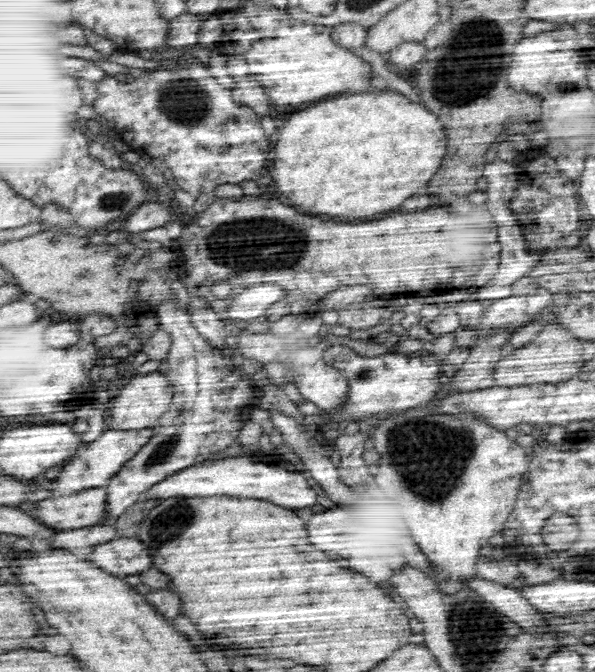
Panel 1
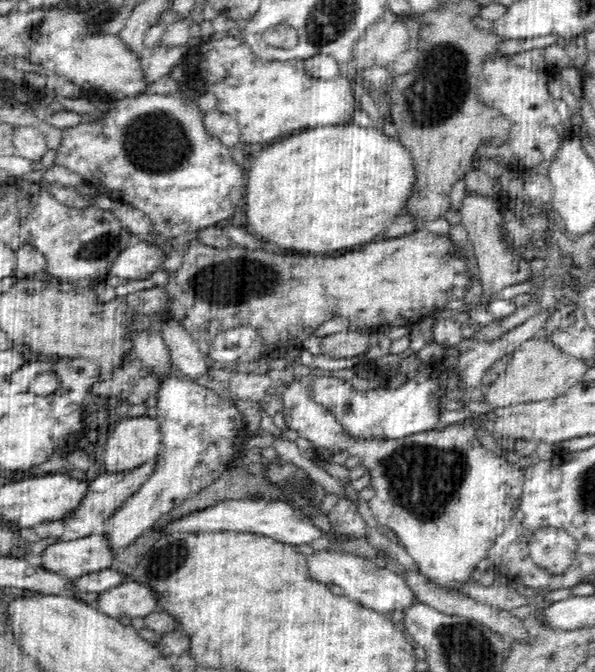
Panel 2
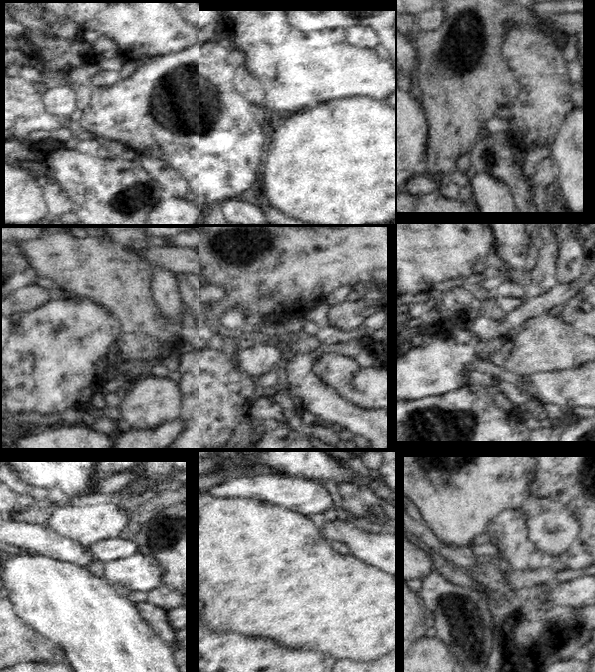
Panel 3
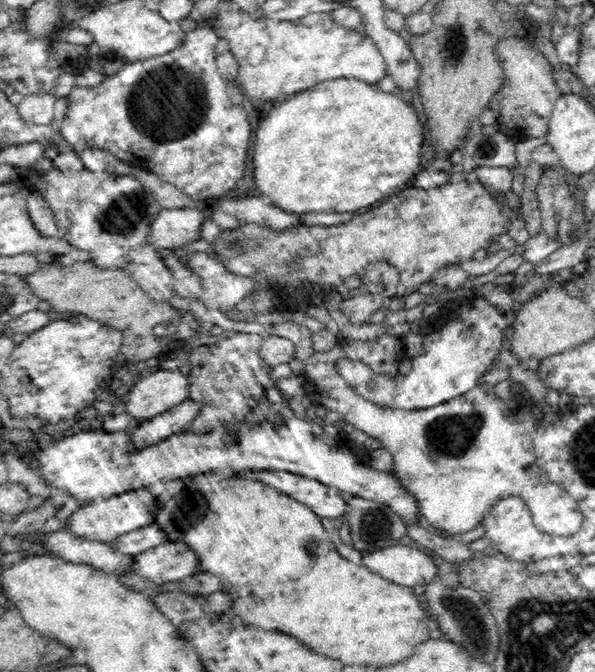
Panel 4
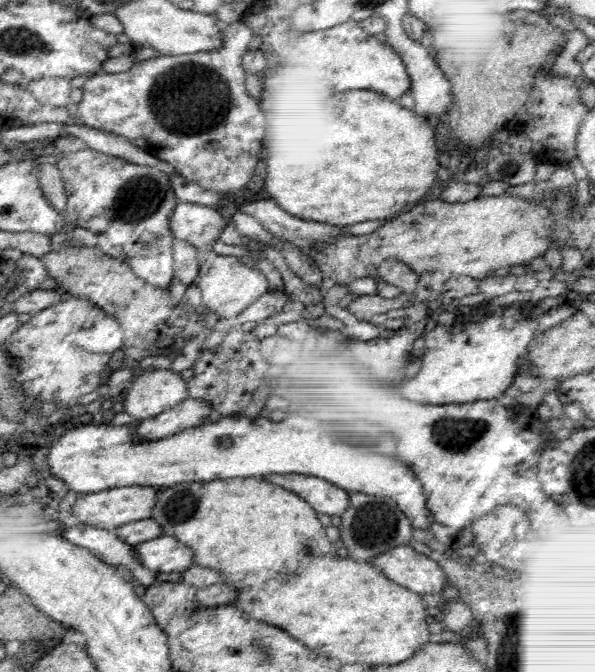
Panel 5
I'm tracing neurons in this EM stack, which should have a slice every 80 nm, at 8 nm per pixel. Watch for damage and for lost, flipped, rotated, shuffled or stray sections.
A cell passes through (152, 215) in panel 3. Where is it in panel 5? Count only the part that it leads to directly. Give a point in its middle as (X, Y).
(195, 223)

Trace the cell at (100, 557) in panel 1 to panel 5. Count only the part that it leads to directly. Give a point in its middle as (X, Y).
(162, 555)

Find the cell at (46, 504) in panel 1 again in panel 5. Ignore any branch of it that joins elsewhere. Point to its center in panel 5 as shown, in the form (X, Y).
(110, 509)

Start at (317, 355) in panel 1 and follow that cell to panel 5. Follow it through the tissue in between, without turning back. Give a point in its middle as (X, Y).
(469, 458)

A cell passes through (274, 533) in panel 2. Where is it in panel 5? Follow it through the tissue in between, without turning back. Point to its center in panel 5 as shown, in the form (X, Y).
(325, 499)

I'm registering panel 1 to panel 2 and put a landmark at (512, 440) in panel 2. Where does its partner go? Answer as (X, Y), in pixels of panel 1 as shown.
(524, 418)

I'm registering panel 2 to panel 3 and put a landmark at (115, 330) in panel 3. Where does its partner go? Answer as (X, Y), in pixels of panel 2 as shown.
(96, 379)

